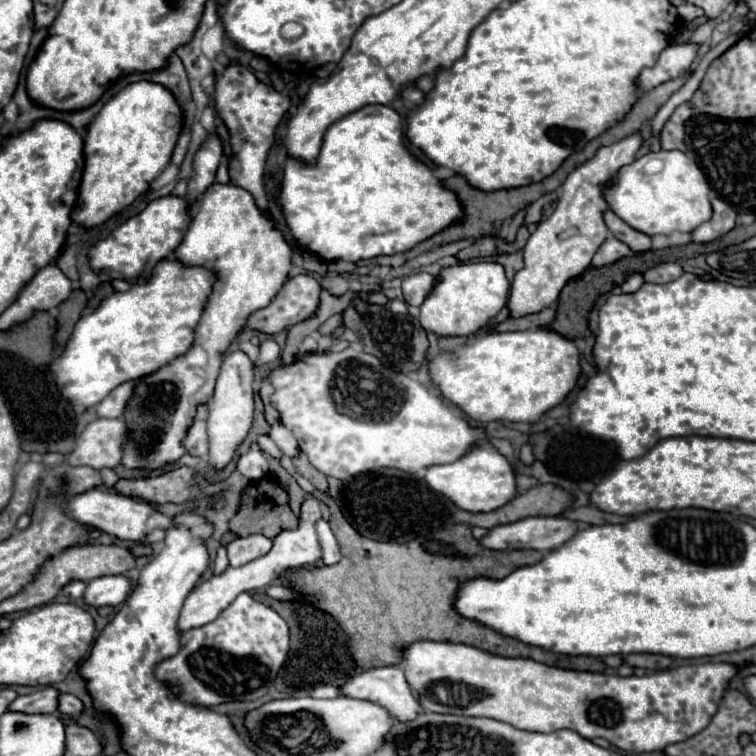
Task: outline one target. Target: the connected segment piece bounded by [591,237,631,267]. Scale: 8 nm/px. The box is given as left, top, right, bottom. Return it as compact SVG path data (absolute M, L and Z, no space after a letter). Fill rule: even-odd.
M611 237L611 239L607 239L607 241L597 249L591 265L593 265L593 267L605 267L605 265L611 265L611 263L627 257L627 255L631 255L631 249L629 249L625 243L621 243L619 239L613 239L613 237Z

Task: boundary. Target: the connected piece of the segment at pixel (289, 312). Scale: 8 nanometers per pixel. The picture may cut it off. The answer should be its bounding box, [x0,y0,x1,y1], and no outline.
[243,275,321,337]

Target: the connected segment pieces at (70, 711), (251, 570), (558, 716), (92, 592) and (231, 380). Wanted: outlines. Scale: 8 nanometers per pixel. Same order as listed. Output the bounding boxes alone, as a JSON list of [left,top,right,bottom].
[[57,693,83,715],[179,495,321,631],[401,641,741,753],[85,575,131,607],[207,349,255,469]]

